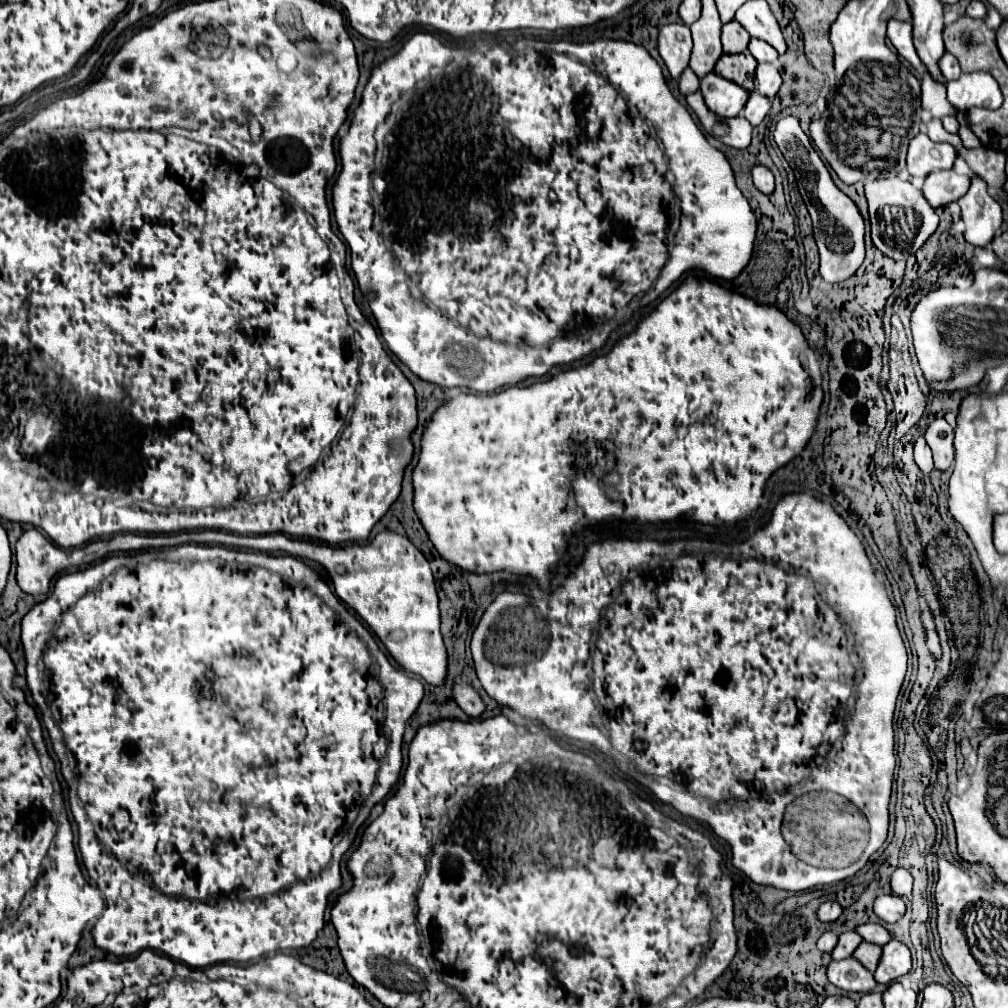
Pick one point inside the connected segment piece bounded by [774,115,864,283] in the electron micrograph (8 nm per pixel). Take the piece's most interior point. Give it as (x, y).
(838, 226)

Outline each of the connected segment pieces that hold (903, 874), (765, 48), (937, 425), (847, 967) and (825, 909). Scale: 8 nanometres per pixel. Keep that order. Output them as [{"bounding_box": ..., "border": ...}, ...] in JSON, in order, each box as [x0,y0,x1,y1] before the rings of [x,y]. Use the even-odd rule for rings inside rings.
[{"bounding_box":[892,869,912,897],"border":[[[896,869],[892,875],[892,893],[908,897],[912,893],[912,875],[906,869]]]},{"bounding_box":[748,39,778,63],"border":[[[752,39],[748,51],[752,53],[752,57],[754,57],[758,63],[772,63],[772,61],[778,59],[776,49],[772,49],[772,47],[770,47],[768,43],[764,43],[764,41],[756,41],[756,39]]]},{"bounding_box":[924,419,954,471],"border":[[[934,419],[924,433],[934,455],[934,469],[948,471],[954,463],[954,431],[944,419]]]},{"bounding_box":[828,957,876,993],"border":[[[848,957],[842,961],[832,961],[828,965],[828,981],[844,991],[868,993],[876,987],[874,975],[854,957]]]},{"bounding_box":[818,901,842,923],"border":[[[824,901],[818,909],[818,919],[824,923],[830,923],[830,921],[836,921],[840,913],[842,913],[842,907],[836,901]]]}]

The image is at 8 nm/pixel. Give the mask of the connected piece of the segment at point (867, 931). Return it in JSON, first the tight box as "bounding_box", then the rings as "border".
{"bounding_box":[856,925,892,945],"border":[[[860,925],[856,931],[864,937],[864,941],[876,943],[876,945],[886,945],[892,939],[888,929],[882,925]]]}

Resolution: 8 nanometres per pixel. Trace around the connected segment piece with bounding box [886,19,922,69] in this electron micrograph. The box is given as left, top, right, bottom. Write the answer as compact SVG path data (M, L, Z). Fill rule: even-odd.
M888 21L888 39L892 41L892 45L896 47L896 51L914 67L914 69L920 69L922 67L922 61L912 45L912 25L908 21Z

